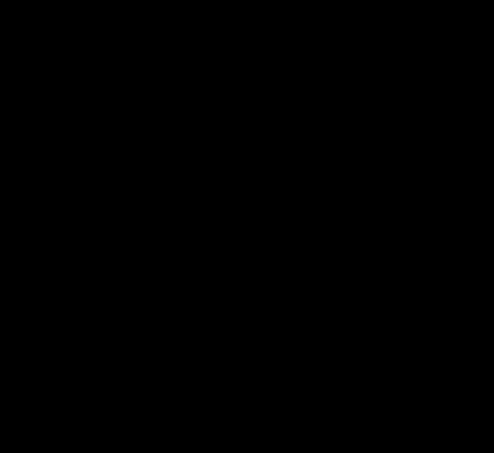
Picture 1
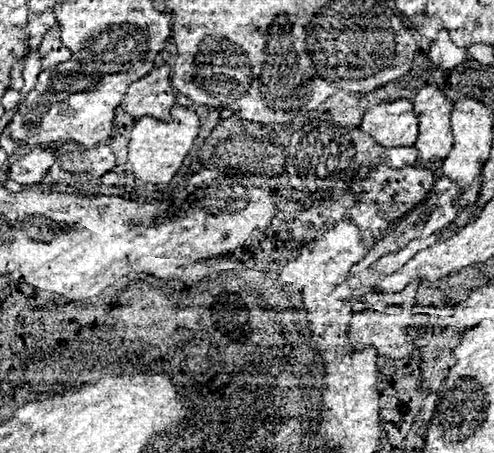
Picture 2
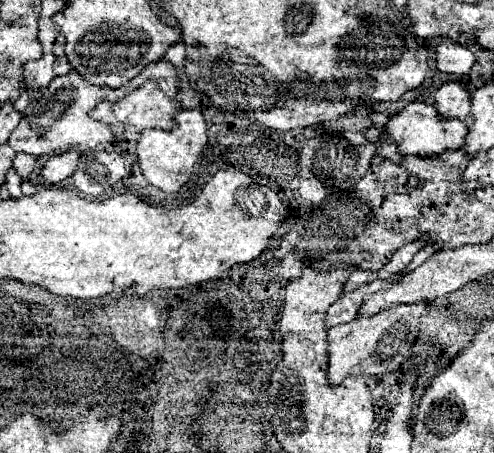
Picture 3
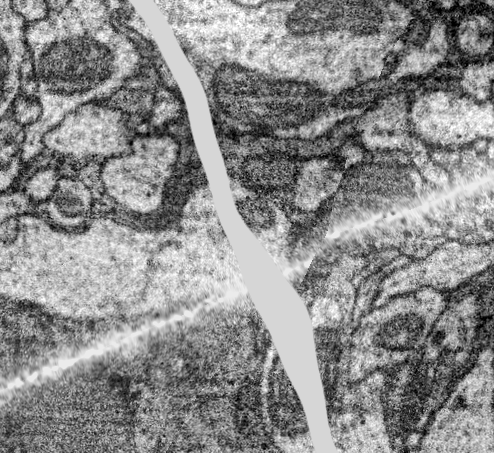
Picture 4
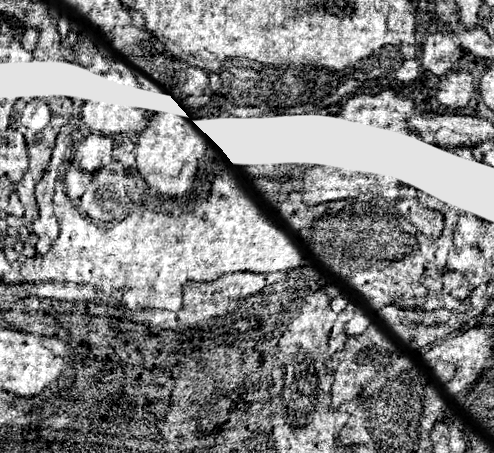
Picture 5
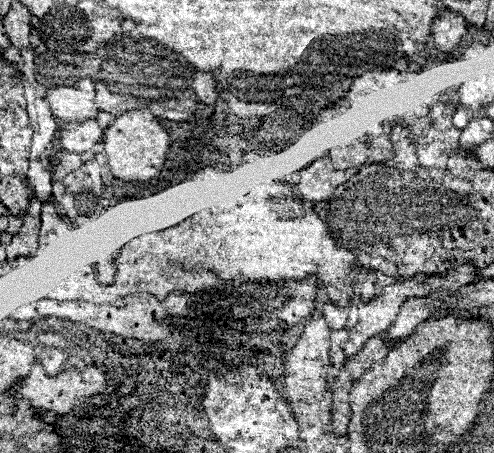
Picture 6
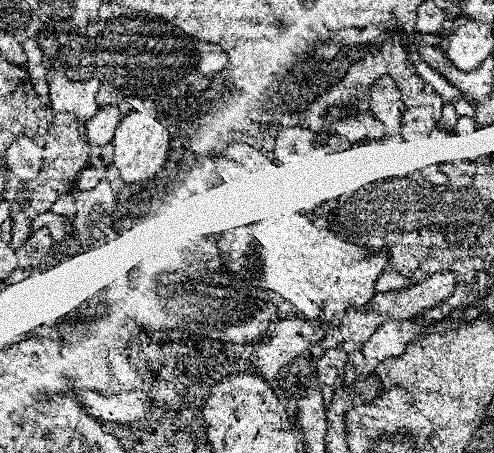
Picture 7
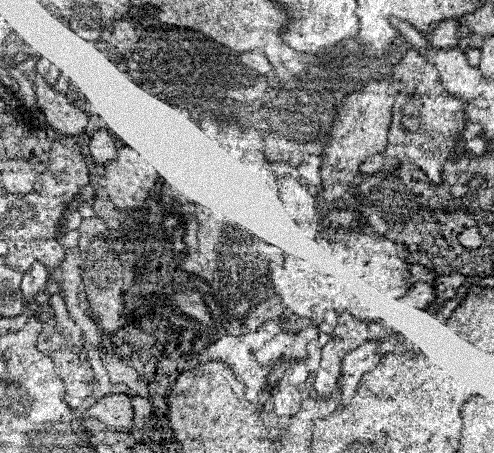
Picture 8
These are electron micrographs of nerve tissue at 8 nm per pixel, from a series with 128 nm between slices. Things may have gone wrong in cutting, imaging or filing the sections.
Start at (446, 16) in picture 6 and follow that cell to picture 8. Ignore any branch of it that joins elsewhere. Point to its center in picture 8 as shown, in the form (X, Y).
(445, 36)

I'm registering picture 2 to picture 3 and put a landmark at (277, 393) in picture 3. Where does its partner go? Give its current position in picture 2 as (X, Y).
(290, 397)

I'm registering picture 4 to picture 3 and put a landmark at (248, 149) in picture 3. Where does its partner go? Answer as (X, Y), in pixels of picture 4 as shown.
(243, 161)

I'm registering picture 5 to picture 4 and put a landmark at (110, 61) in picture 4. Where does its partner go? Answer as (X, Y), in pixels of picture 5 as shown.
(125, 43)

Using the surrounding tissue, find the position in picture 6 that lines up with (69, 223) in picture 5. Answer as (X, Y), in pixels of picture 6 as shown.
(46, 210)

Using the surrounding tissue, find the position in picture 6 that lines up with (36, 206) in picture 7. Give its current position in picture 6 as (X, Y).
(22, 202)

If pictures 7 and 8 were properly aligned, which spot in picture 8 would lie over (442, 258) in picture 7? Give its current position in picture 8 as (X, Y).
(445, 252)

